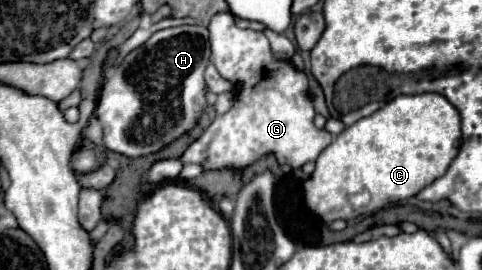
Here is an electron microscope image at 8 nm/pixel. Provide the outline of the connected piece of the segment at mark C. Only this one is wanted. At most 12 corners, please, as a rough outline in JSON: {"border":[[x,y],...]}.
{"border":[[442,94],[396,96],[304,182],[324,222],[416,196],[460,150]]}

